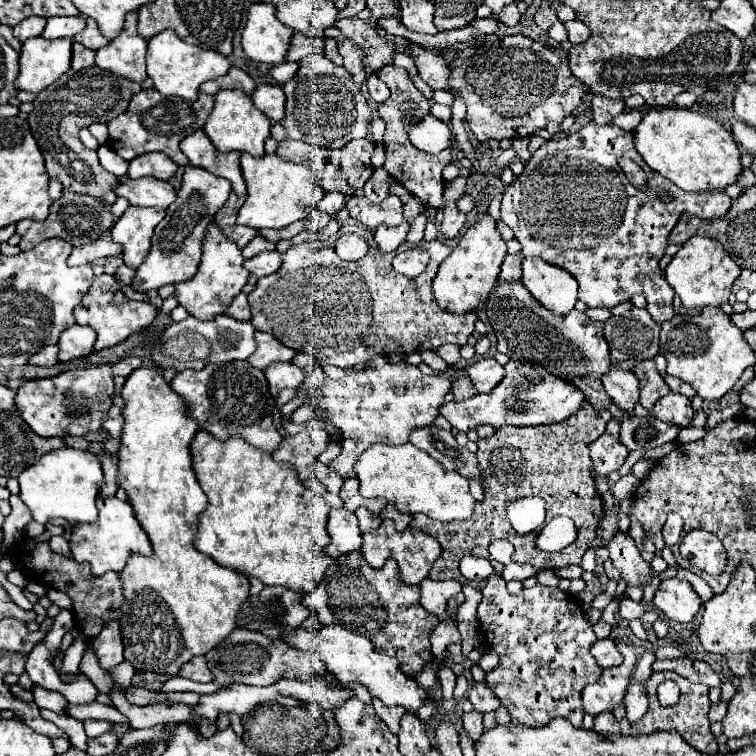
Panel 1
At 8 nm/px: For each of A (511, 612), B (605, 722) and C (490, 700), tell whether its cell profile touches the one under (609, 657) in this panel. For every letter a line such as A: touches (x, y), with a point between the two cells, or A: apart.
A: touches (593, 656)
B: apart
C: apart

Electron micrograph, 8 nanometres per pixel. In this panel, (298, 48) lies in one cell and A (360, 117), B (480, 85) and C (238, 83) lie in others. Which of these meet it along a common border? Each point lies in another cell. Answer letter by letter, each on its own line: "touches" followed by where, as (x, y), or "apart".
A: touches (310, 55)
B: apart
C: apart

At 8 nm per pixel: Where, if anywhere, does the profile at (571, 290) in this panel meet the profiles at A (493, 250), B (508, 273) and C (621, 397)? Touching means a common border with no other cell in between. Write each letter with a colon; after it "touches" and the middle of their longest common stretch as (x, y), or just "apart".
A: apart
B: touches (521, 268)
C: apart

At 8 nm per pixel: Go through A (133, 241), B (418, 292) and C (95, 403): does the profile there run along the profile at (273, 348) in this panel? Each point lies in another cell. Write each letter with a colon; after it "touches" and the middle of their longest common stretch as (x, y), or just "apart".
A: apart
B: touches (277, 339)
C: apart

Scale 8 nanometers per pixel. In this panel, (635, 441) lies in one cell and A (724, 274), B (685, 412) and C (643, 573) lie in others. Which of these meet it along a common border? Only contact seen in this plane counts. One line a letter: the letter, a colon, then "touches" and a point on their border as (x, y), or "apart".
A: apart
B: touches (667, 422)
C: apart

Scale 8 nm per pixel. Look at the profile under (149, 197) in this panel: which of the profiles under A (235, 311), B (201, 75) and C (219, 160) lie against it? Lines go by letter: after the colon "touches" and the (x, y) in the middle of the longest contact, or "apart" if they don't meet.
A: apart
B: apart
C: apart

